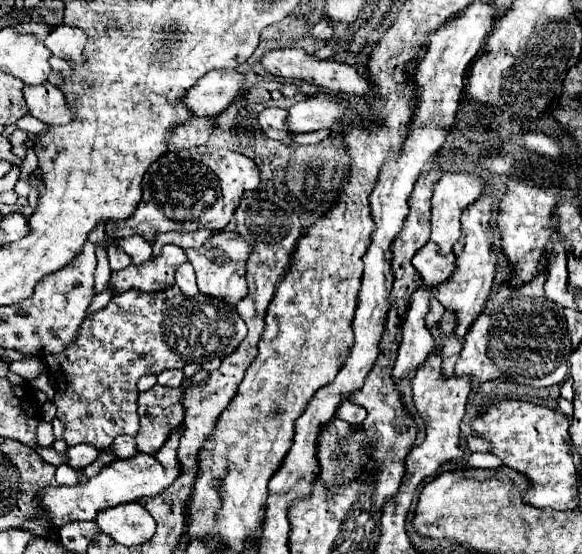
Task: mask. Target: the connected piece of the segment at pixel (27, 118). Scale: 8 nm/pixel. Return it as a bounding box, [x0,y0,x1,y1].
[16,115,48,133]

